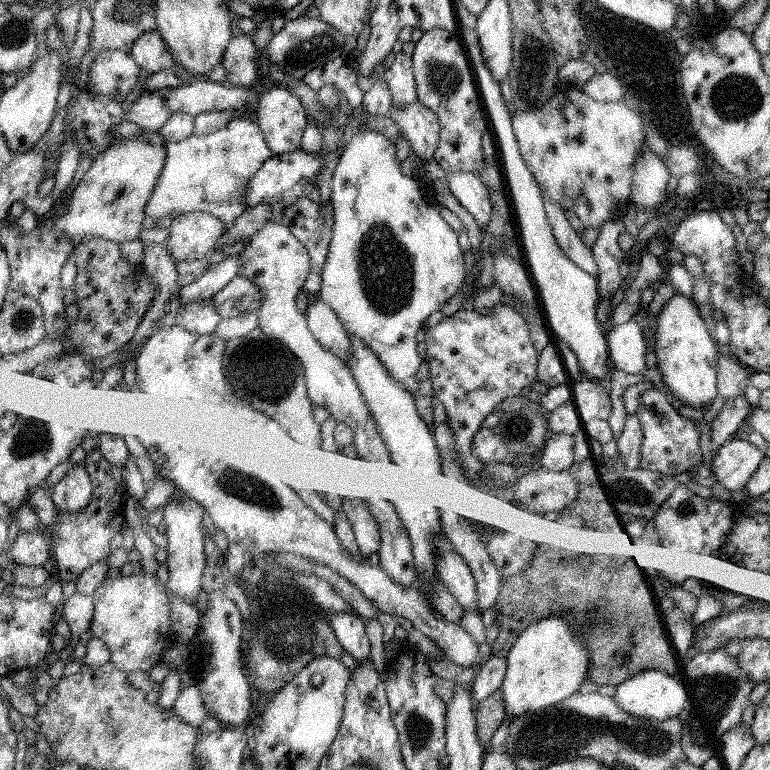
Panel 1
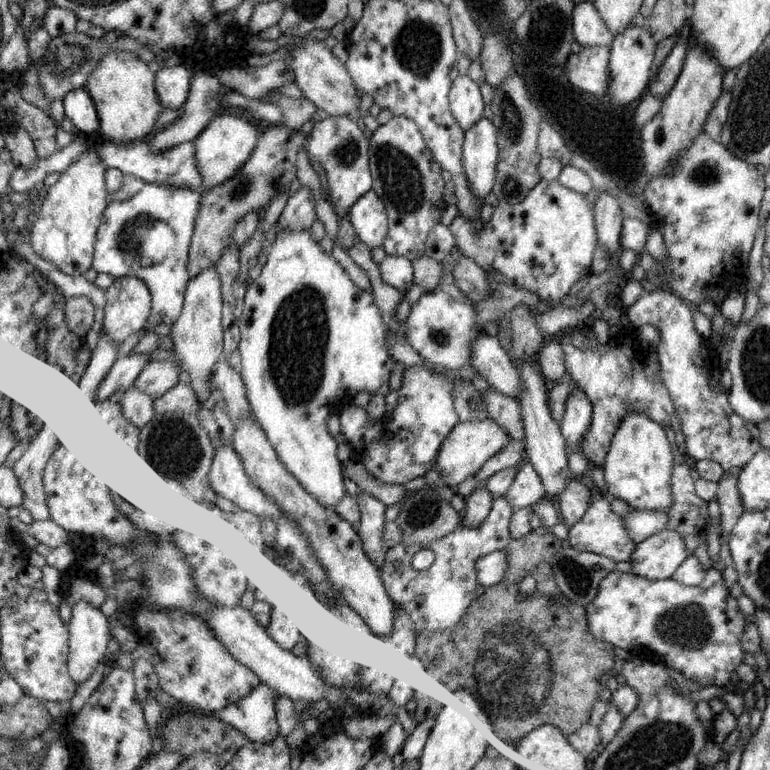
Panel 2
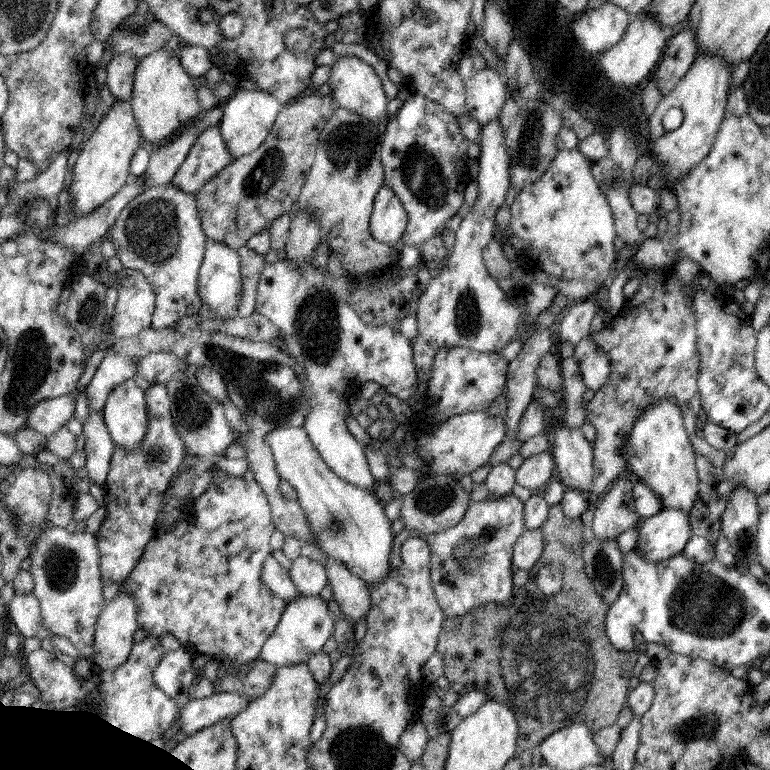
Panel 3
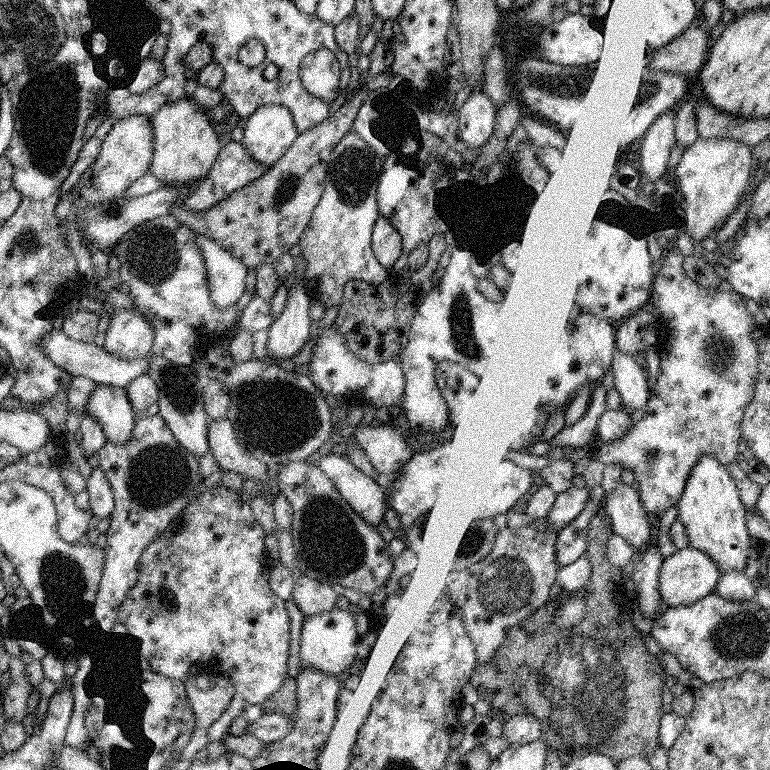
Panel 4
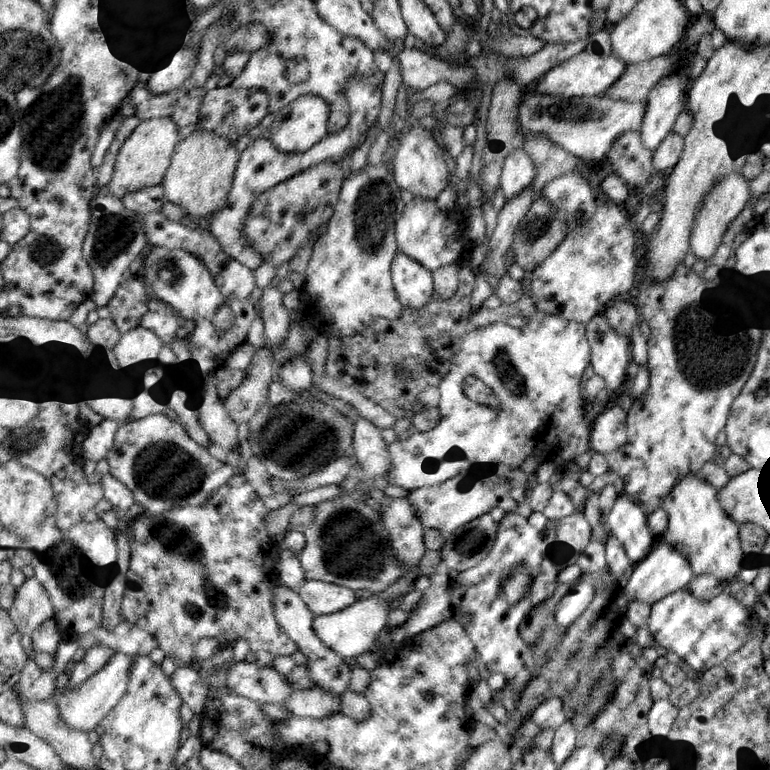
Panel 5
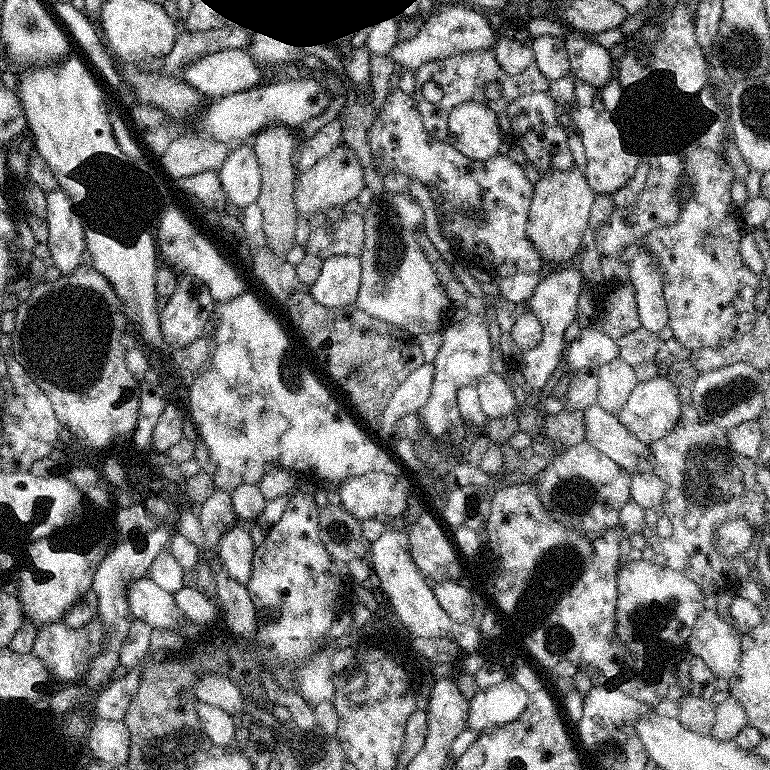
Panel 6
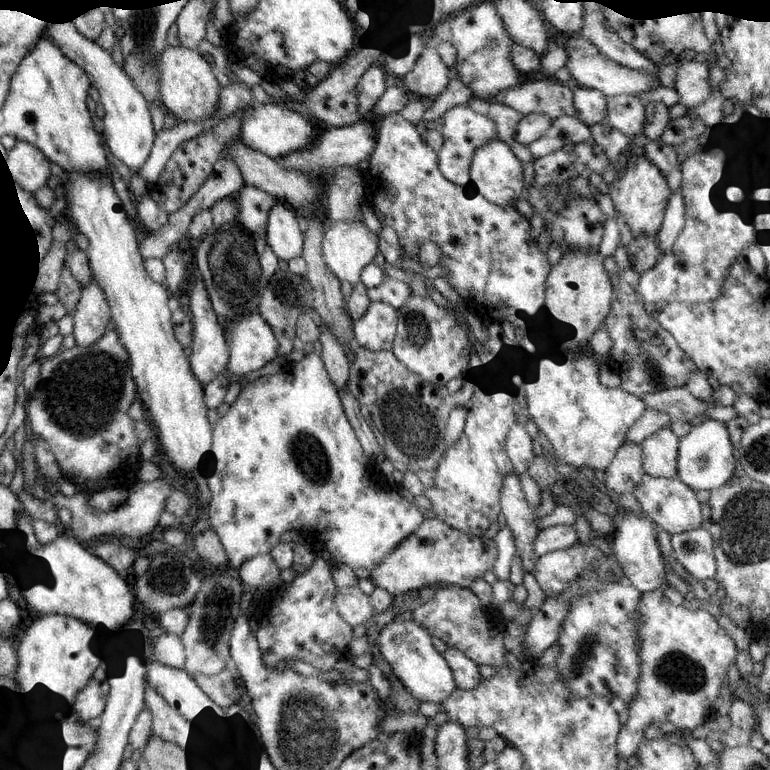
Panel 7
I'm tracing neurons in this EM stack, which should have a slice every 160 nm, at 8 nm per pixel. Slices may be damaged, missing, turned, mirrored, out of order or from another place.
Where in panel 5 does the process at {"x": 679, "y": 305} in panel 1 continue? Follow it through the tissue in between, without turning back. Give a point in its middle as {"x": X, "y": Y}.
{"x": 696, "y": 526}

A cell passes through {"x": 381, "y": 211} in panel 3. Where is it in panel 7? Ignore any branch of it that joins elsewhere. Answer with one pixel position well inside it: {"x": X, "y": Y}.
{"x": 376, "y": 331}

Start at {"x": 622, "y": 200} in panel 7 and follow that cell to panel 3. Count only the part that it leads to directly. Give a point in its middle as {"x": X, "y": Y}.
{"x": 105, "y": 166}

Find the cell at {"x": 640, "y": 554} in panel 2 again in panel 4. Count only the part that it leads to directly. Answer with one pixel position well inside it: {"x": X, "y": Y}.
{"x": 688, "y": 575}

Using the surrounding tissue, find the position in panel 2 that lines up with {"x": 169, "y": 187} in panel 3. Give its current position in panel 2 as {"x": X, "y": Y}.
{"x": 152, "y": 204}

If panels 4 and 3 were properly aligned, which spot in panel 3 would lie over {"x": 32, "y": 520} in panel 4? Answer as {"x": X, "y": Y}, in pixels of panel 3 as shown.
{"x": 24, "y": 500}

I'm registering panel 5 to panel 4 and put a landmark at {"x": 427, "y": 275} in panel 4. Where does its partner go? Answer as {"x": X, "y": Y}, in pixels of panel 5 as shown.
{"x": 460, "y": 308}

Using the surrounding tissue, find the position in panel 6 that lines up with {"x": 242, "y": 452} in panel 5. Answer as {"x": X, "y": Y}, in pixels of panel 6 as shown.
{"x": 502, "y": 463}

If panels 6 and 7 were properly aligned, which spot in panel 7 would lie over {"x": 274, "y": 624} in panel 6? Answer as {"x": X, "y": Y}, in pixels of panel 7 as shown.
{"x": 270, "y": 692}

